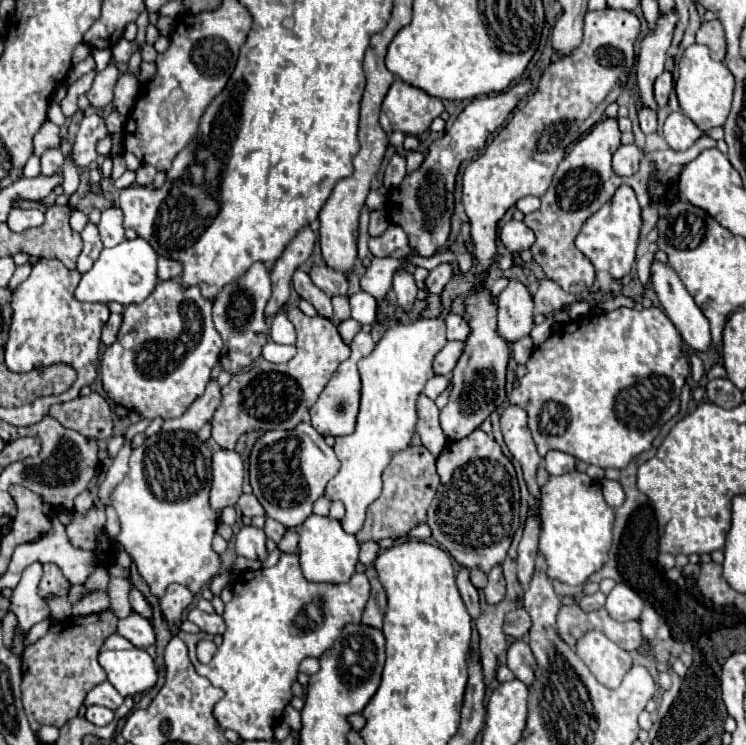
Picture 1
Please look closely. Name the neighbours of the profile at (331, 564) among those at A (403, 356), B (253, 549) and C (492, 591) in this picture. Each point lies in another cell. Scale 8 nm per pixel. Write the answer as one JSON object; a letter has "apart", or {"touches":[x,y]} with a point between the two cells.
{"A":{"touches":[344,530]},"B":"apart","C":"apart"}

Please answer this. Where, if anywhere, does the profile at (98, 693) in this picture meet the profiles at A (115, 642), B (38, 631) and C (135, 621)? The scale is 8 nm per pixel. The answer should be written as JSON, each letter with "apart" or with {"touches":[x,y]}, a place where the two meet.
{"A":"apart","B":"apart","C":"apart"}

